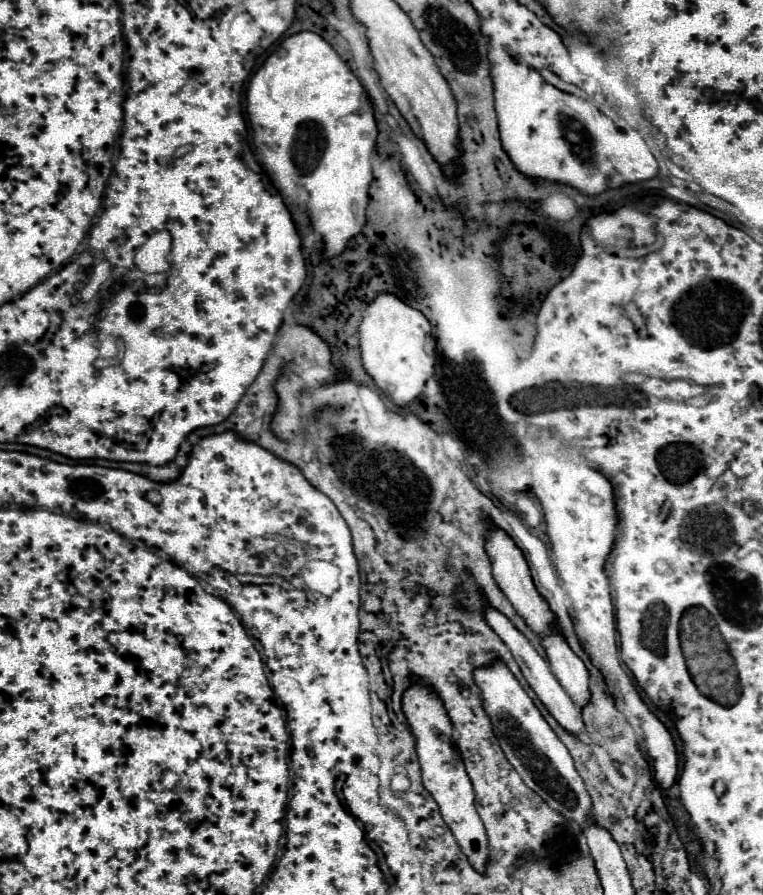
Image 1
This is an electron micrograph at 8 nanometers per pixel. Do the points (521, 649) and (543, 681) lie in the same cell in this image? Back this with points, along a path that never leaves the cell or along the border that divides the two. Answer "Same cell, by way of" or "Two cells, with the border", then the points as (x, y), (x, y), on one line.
Same cell, by way of (537, 664)

